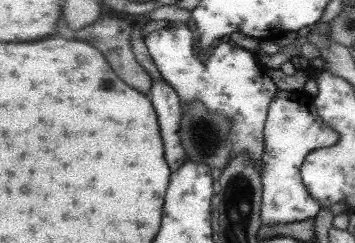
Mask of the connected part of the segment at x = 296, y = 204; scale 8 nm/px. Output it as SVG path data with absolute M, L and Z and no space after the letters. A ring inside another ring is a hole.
M278 91L278 95L270 102L267 120L265 121L263 137L264 142L264 166L262 166L261 180L263 183L263 196L261 201L260 221L261 226L268 224L284 224L306 221L315 218L320 211L320 203L310 197L308 189L303 183L300 168L314 149L330 147L339 140L339 135L318 116L315 103L303 91Z

